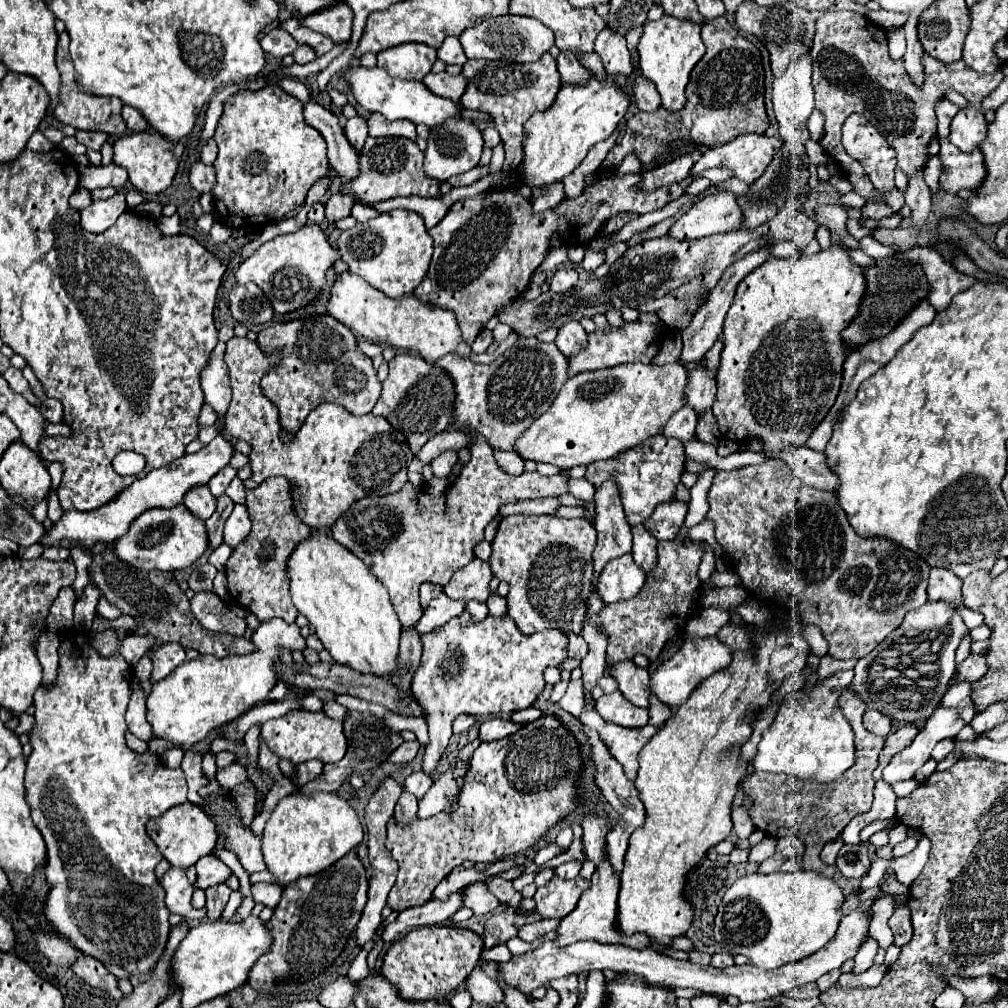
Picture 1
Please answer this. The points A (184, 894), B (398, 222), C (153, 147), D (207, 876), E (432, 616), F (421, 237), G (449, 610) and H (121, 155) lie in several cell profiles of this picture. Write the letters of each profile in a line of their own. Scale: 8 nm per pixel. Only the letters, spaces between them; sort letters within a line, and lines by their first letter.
A
B F
C H
D
E G

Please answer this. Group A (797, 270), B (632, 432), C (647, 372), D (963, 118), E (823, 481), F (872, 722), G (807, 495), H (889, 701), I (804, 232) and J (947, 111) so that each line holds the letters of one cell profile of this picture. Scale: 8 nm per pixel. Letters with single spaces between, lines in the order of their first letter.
A
B C
D
E
F
G
H
I
J

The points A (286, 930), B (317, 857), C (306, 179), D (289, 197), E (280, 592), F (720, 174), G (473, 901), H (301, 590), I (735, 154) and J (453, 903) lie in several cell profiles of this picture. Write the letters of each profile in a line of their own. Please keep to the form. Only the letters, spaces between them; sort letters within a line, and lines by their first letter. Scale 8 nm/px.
A
B
C D
E
F
G
H
I
J

